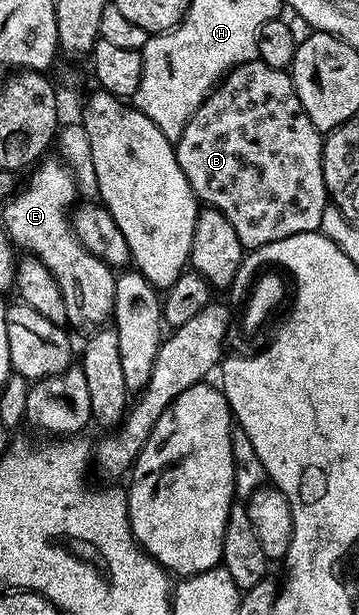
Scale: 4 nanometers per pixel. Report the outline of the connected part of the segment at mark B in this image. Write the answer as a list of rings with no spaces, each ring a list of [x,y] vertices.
[[[249,60],[238,68],[233,68],[223,77],[220,84],[209,93],[207,99],[191,114],[191,118],[185,123],[183,134],[175,141],[177,149],[177,161],[187,174],[187,182],[193,193],[197,195],[202,205],[217,208],[235,226],[235,234],[239,234],[239,242],[242,249],[252,250],[262,248],[271,242],[279,242],[279,238],[291,238],[295,234],[304,232],[315,232],[320,229],[323,210],[327,207],[327,193],[325,191],[325,179],[323,178],[323,158],[321,157],[321,146],[323,143],[322,133],[317,131],[311,118],[307,118],[307,110],[303,110],[303,102],[299,102],[299,94],[295,94],[292,75],[280,68],[267,66],[262,60]]]

